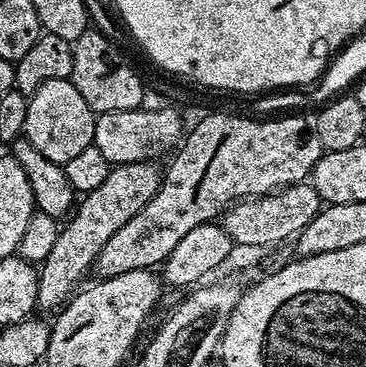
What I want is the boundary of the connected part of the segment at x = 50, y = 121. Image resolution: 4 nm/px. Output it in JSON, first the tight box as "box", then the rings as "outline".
{"box":[24,79,95,166],"outline":[[[48,79],[28,98],[28,119],[24,136],[52,163],[66,166],[68,159],[73,159],[84,147],[94,143],[95,112],[84,103],[84,95],[76,91],[69,79]]]}

